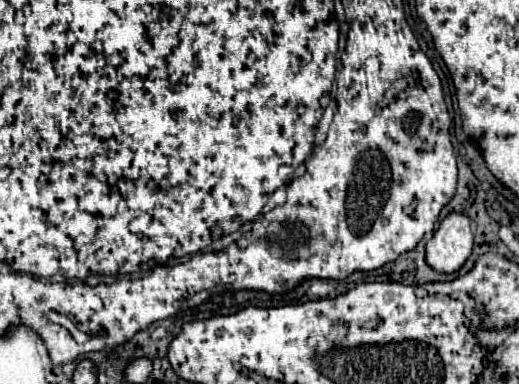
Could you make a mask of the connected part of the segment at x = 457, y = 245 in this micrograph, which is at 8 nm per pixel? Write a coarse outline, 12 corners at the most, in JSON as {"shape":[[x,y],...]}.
{"shape":[[449,213],[427,243],[427,263],[453,273],[471,249],[471,219]]}

